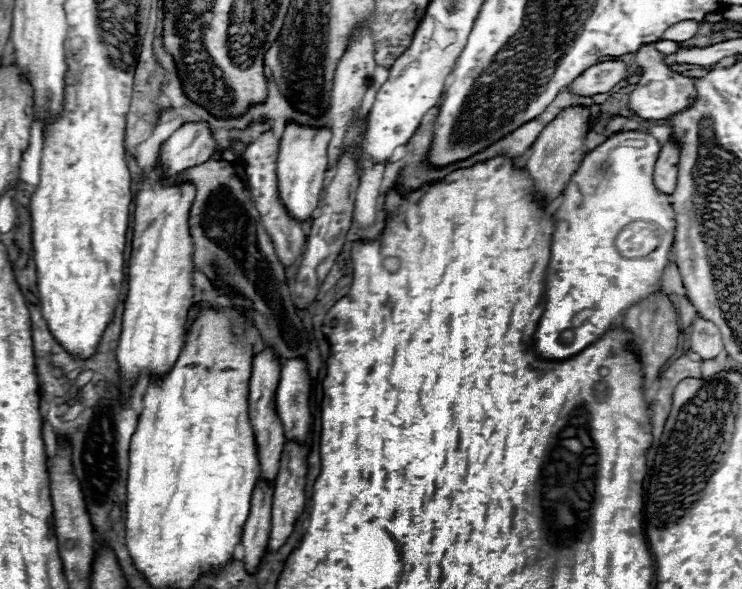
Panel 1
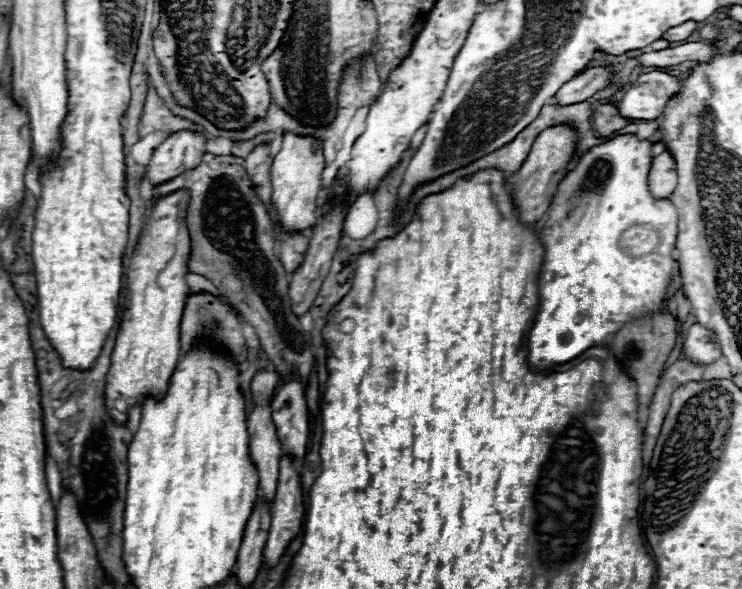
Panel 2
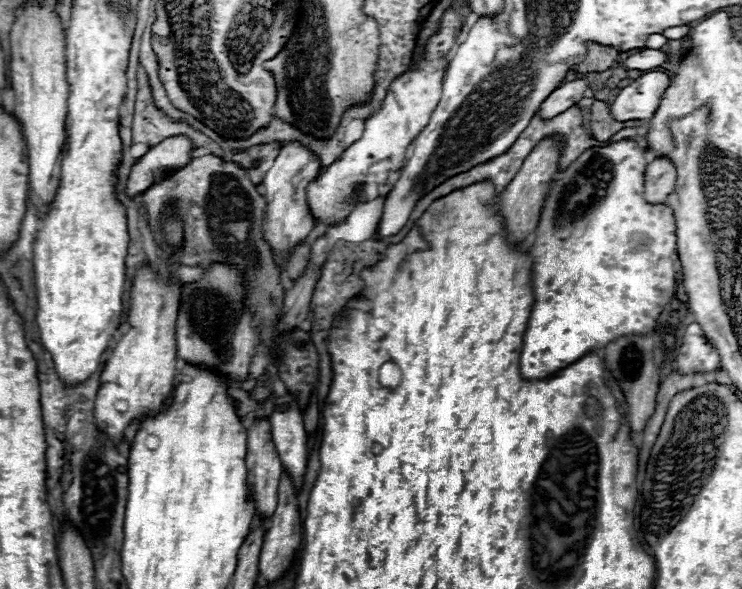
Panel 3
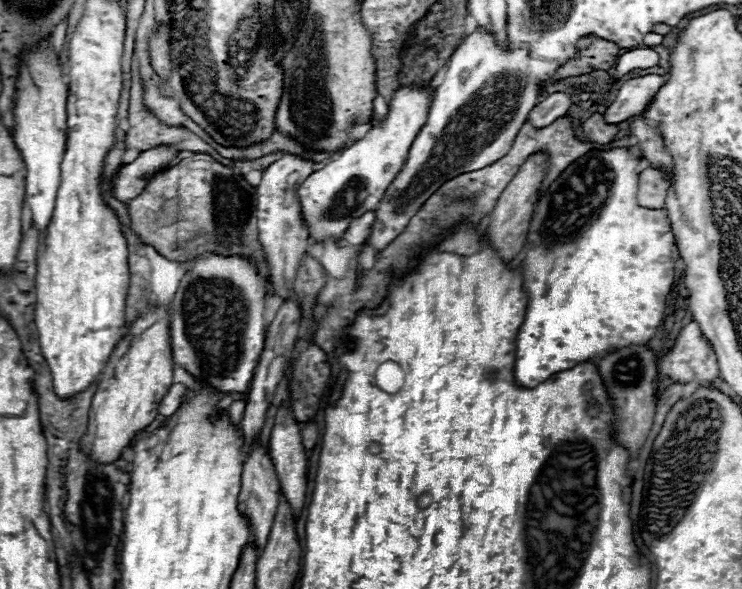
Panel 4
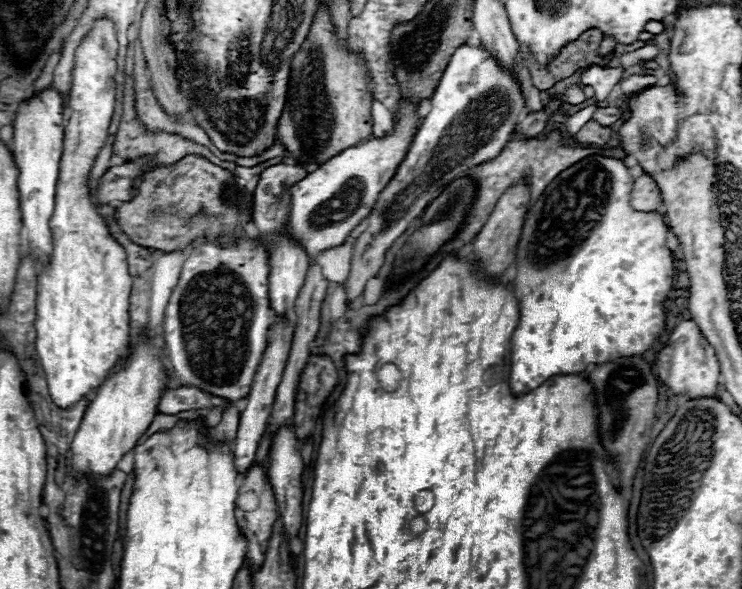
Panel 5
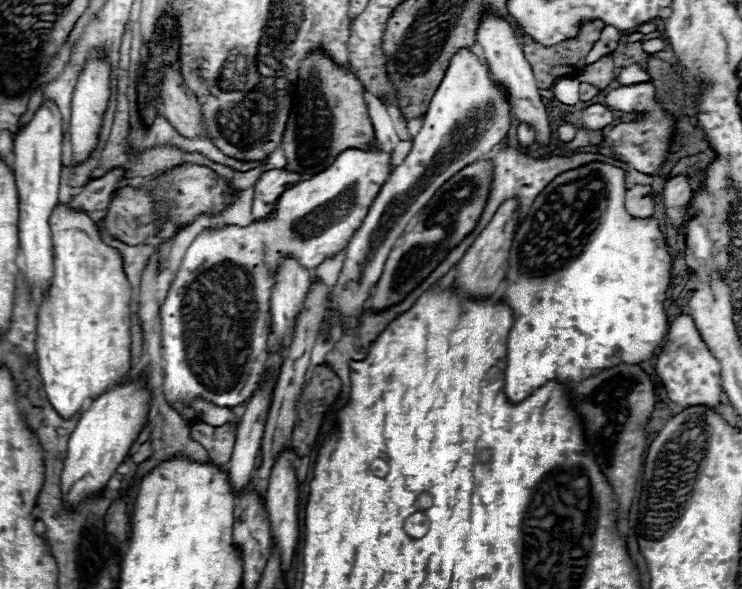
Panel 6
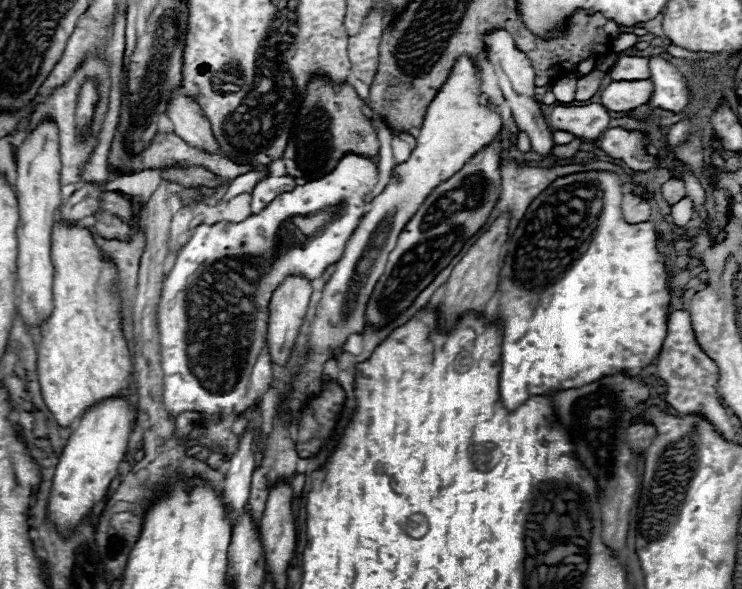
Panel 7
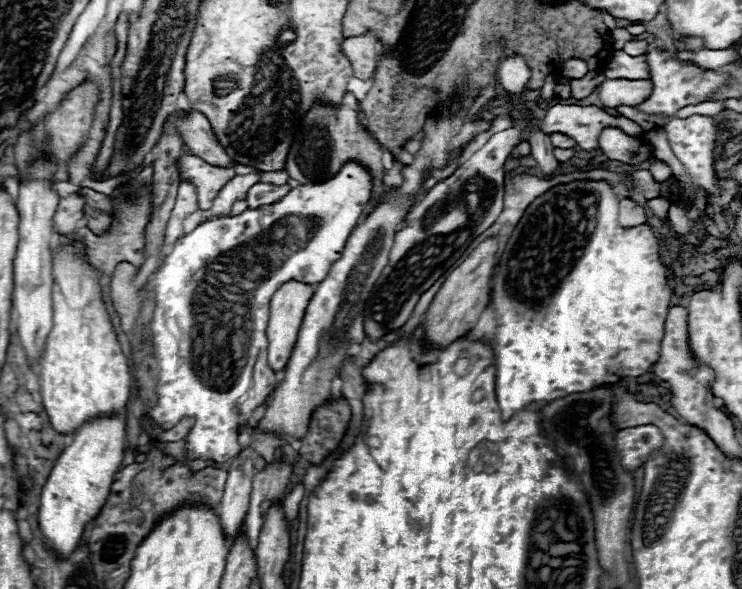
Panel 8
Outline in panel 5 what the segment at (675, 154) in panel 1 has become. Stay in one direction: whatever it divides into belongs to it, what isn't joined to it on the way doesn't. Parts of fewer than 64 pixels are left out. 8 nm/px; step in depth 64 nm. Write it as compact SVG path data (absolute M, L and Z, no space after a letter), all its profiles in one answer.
M644 172L636 180L630 204L632 204L634 210L642 210L642 212L652 212L652 210L660 208L662 194L660 194L660 188L658 188L656 180L648 172Z

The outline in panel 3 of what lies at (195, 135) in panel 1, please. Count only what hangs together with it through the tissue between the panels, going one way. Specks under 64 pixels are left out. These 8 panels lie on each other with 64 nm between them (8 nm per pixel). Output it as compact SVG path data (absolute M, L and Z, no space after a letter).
M172 136L152 146L132 168L126 192L130 196L136 196L164 176L174 174L178 168L186 166L192 160L192 150L194 144L188 136Z

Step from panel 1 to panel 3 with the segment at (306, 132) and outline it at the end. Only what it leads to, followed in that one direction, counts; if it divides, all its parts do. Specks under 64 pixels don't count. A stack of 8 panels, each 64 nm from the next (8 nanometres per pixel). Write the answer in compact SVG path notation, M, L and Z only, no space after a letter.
M288 142L282 146L278 158L274 160L272 168L266 172L262 186L260 186L260 194L266 200L266 224L264 224L264 236L266 242L278 250L282 254L282 262L280 266L284 268L284 258L288 256L288 252L302 242L310 230L314 228L314 216L310 212L310 206L306 204L306 188L310 182L314 182L320 174L322 162L320 158L308 150L306 146L302 146L300 142Z

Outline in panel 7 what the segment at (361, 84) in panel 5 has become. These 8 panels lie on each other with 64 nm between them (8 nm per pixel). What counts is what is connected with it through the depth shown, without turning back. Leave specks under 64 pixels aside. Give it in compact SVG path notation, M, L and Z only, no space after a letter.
M312 76L304 92L302 106L298 110L298 122L294 124L296 130L292 132L292 138L288 140L282 156L286 172L294 178L316 180L332 172L338 160L348 152L376 158L380 144L370 120L362 112L362 106L364 102L360 100L354 86L350 86L348 82L334 86L324 76Z

